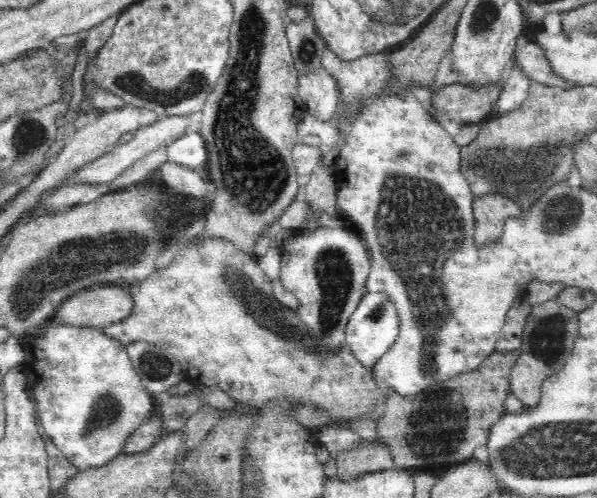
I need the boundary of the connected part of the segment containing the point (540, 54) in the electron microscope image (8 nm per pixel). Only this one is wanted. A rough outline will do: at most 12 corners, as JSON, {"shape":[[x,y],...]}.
{"shape":[[522,41],[512,62],[531,81],[565,90],[579,87],[554,74],[540,44]]}

